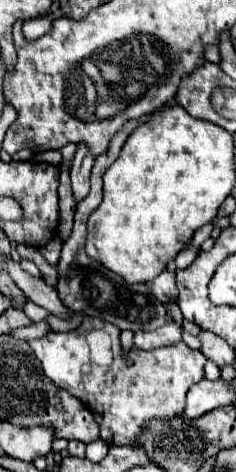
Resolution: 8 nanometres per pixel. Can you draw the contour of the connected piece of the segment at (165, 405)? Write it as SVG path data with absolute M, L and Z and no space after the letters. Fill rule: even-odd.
M84 317L82 325L68 333L48 333L40 339L28 339L28 345L32 347L36 359L42 363L44 375L54 381L56 387L68 391L70 395L78 397L94 415L100 425L100 437L110 445L138 445L140 435L146 431L146 427L152 421L166 421L182 413L186 391L192 387L192 383L198 383L204 377L204 363L206 359L198 349L190 349L184 341L174 345L164 345L152 351L132 349L126 355L122 355L120 349L120 329L116 325L110 325L108 321L102 321L98 317ZM98 341L98 363L92 357L92 351L96 349Z

